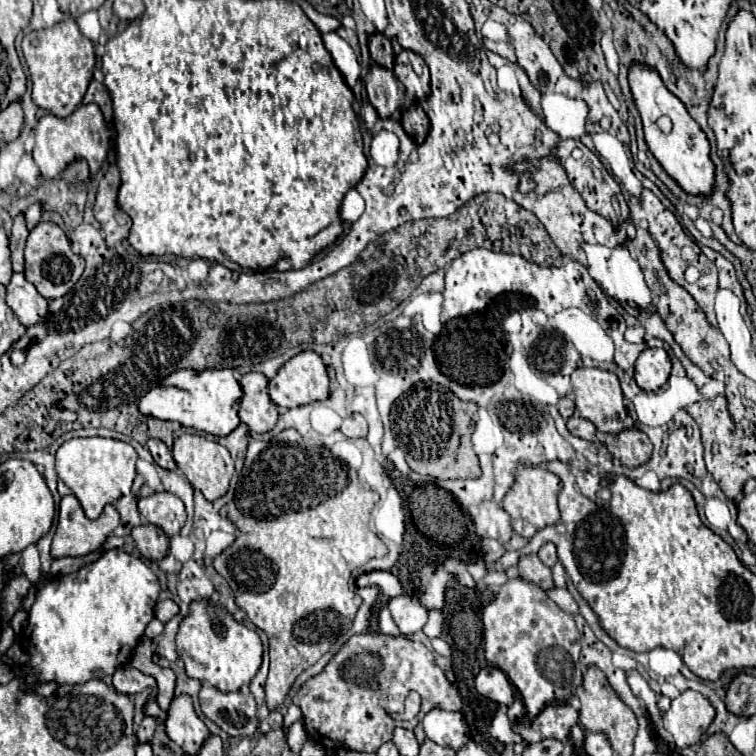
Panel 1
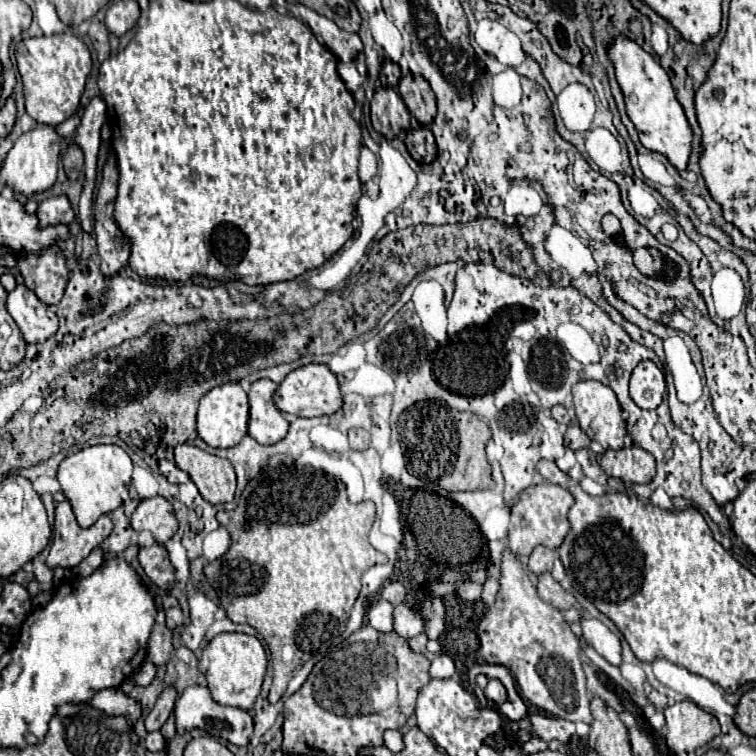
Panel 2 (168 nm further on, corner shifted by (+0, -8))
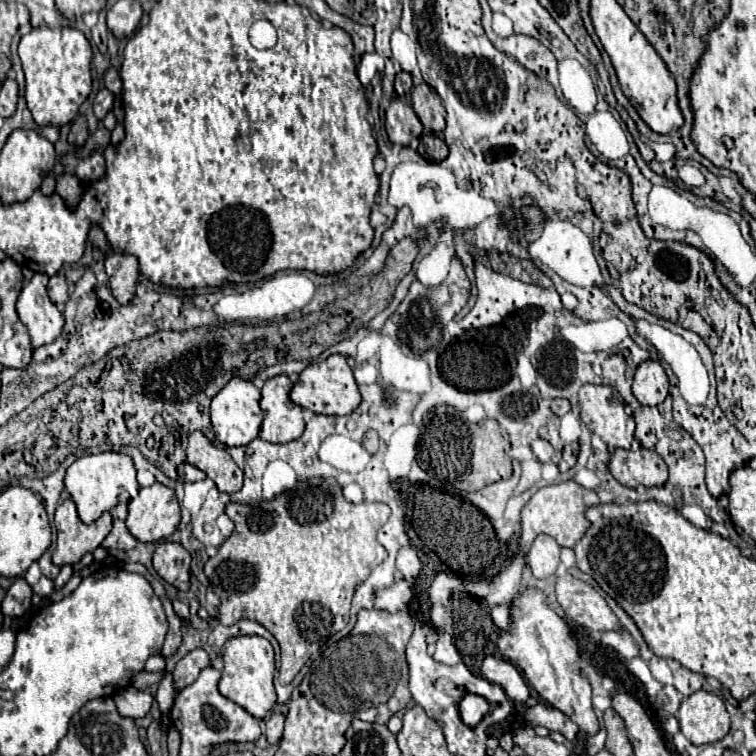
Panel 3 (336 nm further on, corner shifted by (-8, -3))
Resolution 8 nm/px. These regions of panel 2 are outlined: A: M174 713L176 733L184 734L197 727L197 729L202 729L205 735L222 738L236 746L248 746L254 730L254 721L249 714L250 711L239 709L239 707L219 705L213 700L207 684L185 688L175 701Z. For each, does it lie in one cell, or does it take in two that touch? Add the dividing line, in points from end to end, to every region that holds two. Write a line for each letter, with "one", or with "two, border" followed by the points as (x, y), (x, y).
A: one

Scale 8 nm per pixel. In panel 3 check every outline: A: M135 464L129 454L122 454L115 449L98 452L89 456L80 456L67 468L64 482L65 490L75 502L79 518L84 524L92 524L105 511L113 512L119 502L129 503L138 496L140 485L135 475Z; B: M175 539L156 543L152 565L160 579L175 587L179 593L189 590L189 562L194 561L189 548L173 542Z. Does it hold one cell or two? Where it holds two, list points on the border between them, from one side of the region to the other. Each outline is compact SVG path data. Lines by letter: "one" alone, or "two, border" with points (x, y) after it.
A: one
B: one

